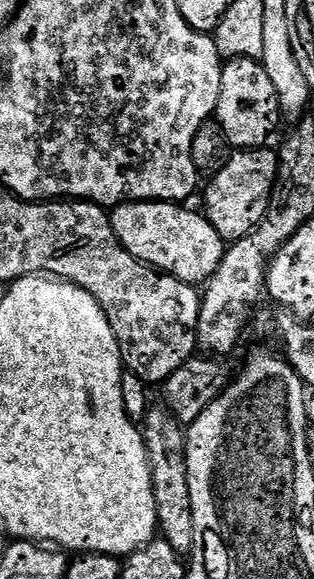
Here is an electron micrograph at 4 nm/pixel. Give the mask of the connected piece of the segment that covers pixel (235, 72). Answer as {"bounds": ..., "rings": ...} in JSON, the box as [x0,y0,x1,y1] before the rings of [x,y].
{"bounds":[217,60,281,149],"rings":[[[229,60],[223,65],[221,94],[217,109],[219,125],[225,130],[232,149],[261,148],[281,121],[281,109],[273,81],[258,60]]]}

